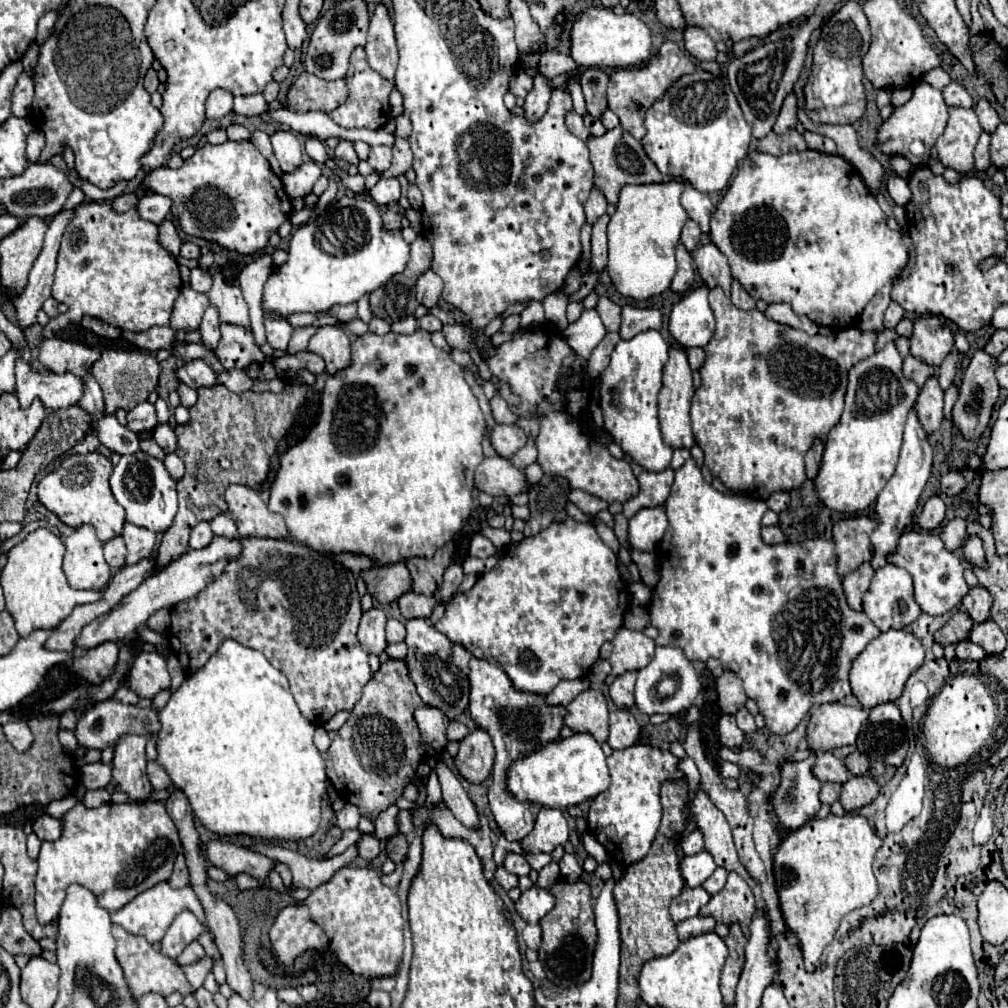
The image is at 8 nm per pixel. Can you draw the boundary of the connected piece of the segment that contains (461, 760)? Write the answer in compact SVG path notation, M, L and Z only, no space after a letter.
M480 728L470 732L460 742L454 764L470 784L484 784L490 778L494 764L494 744L490 736Z

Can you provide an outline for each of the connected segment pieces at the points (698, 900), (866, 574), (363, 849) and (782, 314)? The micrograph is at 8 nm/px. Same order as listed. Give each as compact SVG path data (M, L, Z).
M698 886L698 888L684 888L670 904L670 916L674 922L682 922L686 918L692 918L700 912L700 908L710 900L710 894Z
M866 562L866 564L862 564L858 570L846 574L846 576L842 578L844 592L846 592L846 600L848 600L850 608L854 608L856 612L862 610L862 596L866 594L872 576L874 576L874 570L872 570L872 566Z
M362 834L362 838L358 840L358 854L364 860L372 860L372 858L378 856L378 852L380 852L378 838L374 838L372 834Z
M770 304L766 308L766 316L774 322L780 322L780 324L786 324L786 326L792 326L792 328L798 328L798 330L804 330L806 334L816 334L818 332L818 326L806 318L806 316L798 316L794 314L794 310L790 308L790 304Z

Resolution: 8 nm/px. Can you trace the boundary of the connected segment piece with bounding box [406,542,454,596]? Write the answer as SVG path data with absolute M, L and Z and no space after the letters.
M446 544L432 558L408 558L406 566L414 578L414 592L432 596L442 586L442 574L452 564L454 544Z

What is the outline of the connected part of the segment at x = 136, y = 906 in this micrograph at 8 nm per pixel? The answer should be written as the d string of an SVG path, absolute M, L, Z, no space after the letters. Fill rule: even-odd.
M162 882L162 884L156 884L154 888L138 894L134 900L130 900L124 908L116 910L112 914L112 922L114 924L120 924L124 930L132 932L132 934L140 934L144 936L150 944L154 942L160 942L164 932L168 930L168 926L172 924L172 916L176 916L178 912L182 910L192 910L202 922L204 922L204 912L202 912L202 906L194 894L194 890L190 886L186 888L180 888L180 890L174 890L168 886L168 882Z

